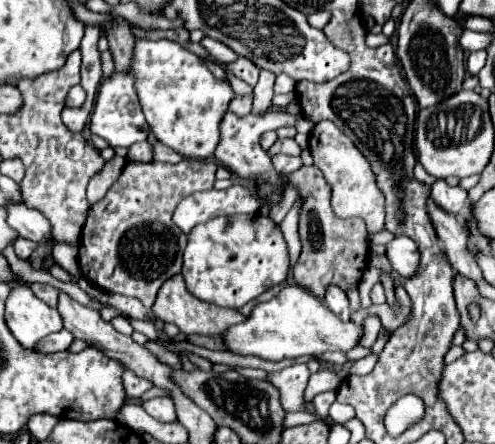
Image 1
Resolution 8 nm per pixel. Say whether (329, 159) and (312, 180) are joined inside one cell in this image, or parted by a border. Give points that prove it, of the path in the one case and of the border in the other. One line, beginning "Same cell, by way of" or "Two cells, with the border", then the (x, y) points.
Two cells, with the border (313, 165), (316, 165), (322, 171), (328, 184), (332, 187), (331, 207), (333, 213), (338, 218), (343, 219), (361, 218), (366, 223), (369, 233)

